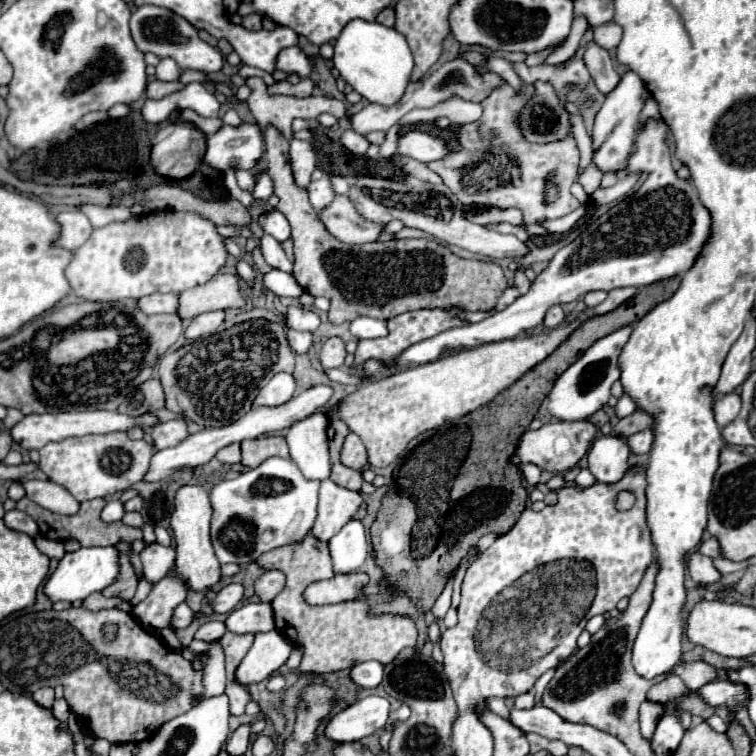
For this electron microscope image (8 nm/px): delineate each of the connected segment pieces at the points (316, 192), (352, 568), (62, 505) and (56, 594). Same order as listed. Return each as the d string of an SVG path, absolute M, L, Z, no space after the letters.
M323 177L321 181L311 181L307 189L309 189L309 201L315 207L315 211L323 211L335 199L335 191L329 177Z
M349 521L347 525L343 525L343 529L335 537L331 537L329 553L335 573L355 573L369 555L363 523Z
M27 481L23 483L25 491L27 491L27 497L31 501L35 501L37 505L53 511L53 513L59 513L59 515L75 515L79 511L79 503L77 499L67 491L63 489L61 485L53 483L53 481Z
M81 547L75 553L65 553L59 567L45 583L45 593L51 601L83 601L95 591L109 587L119 575L119 551L115 547Z

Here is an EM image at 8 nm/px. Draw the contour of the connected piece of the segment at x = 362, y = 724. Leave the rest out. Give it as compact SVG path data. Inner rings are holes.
M369 695L365 699L359 699L355 705L331 715L327 721L325 737L337 743L345 743L375 735L385 727L389 711L391 703L385 697Z

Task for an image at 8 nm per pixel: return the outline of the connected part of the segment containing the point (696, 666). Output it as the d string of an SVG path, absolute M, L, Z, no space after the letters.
M693 661L693 663L679 663L671 673L683 677L683 683L689 689L699 689L705 683L709 683L715 677L715 671L705 661Z

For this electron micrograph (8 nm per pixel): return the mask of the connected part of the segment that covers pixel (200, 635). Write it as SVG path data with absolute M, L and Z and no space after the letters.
M209 621L205 623L197 633L195 633L195 639L205 639L205 641L217 641L225 635L227 627L221 623L221 621Z

